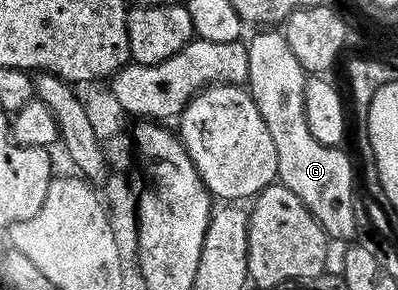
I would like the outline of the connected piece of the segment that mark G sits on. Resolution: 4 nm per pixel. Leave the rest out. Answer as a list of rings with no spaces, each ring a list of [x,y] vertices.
[[[285,34],[258,35],[250,47],[250,83],[249,90],[258,102],[260,113],[264,115],[266,124],[270,127],[272,141],[278,154],[278,173],[281,186],[296,193],[309,205],[314,214],[326,229],[327,235],[342,239],[350,239],[358,231],[358,179],[354,176],[354,163],[345,155],[345,150],[336,147],[325,147],[312,137],[312,129],[308,129],[304,93],[308,72],[300,60],[294,56],[290,42]]]

